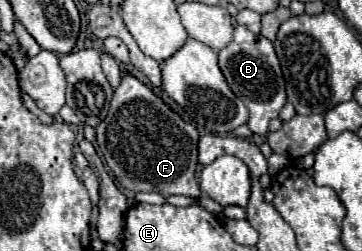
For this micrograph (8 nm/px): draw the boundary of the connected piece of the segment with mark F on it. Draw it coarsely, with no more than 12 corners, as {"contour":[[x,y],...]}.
{"contour":[[122,73],[96,143],[124,189],[200,197],[198,131]]}

